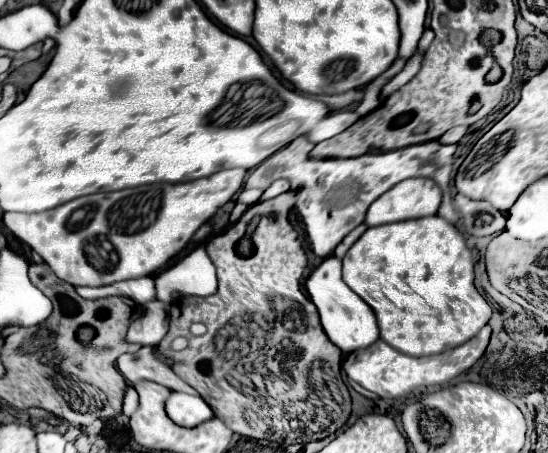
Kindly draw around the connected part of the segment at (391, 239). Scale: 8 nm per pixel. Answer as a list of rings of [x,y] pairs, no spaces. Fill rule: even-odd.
[[[428,216],[428,218],[416,218],[416,220],[404,220],[404,222],[392,222],[392,224],[382,224],[382,226],[374,226],[368,228],[356,242],[354,246],[346,252],[346,256],[342,258],[344,262],[344,282],[374,310],[376,318],[378,318],[378,328],[380,328],[380,338],[390,344],[392,348],[410,354],[410,356],[430,356],[430,354],[440,354],[448,348],[456,348],[460,344],[464,344],[466,340],[470,340],[472,336],[476,336],[476,332],[490,320],[492,308],[486,302],[486,298],[476,290],[474,286],[474,258],[470,248],[464,242],[464,236],[458,232],[458,228],[450,222],[446,222],[440,216]]]

